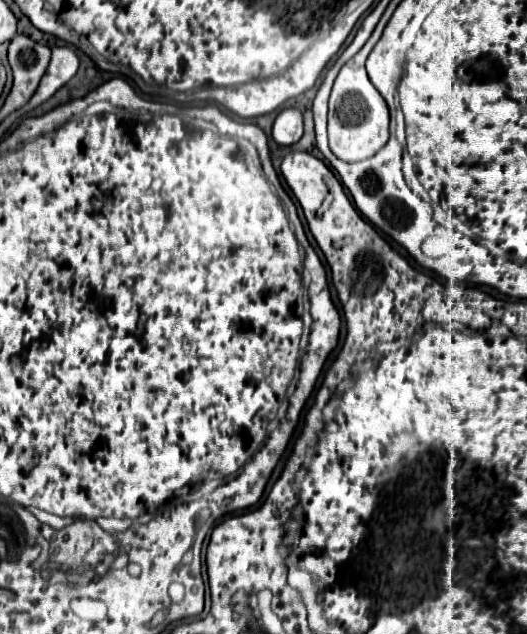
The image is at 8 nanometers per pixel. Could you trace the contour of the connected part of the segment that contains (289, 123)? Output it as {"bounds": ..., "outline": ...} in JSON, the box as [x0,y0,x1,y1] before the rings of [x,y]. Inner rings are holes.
{"bounds":[273,109,303,145],"outline":[[[283,109],[273,123],[273,139],[279,145],[293,145],[303,135],[303,117],[297,109]]]}

